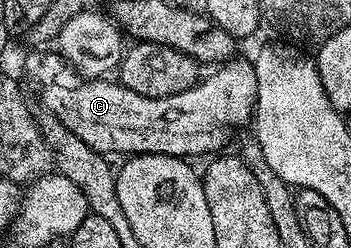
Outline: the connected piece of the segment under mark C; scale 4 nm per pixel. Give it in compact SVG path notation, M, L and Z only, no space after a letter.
M235 57L216 69L206 80L204 78L187 91L159 97L139 95L105 77L86 79L71 69L67 71L73 77L69 93L49 93L44 82L39 97L49 107L50 116L106 157L111 153L151 153L194 159L197 155L211 155L222 150L219 148L227 139L227 129L248 122L256 108L256 71L249 59Z

